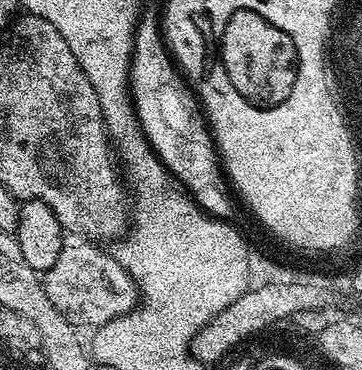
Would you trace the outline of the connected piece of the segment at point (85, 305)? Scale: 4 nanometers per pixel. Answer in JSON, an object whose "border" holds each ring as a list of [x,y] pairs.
{"border":[[[88,240],[67,244],[59,252],[59,260],[44,271],[43,281],[47,300],[63,312],[63,316],[78,328],[96,328],[113,318],[129,313],[139,301],[137,285],[121,267],[112,253]]]}

